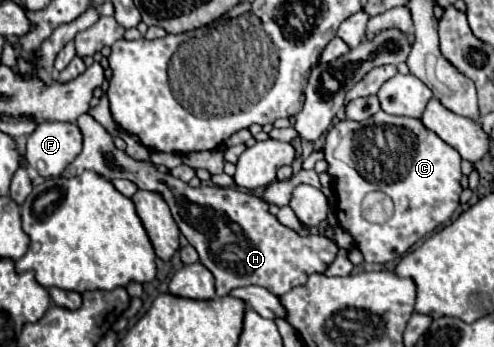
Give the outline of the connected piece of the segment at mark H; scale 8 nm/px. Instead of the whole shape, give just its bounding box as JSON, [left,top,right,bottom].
[63,113,337,297]

